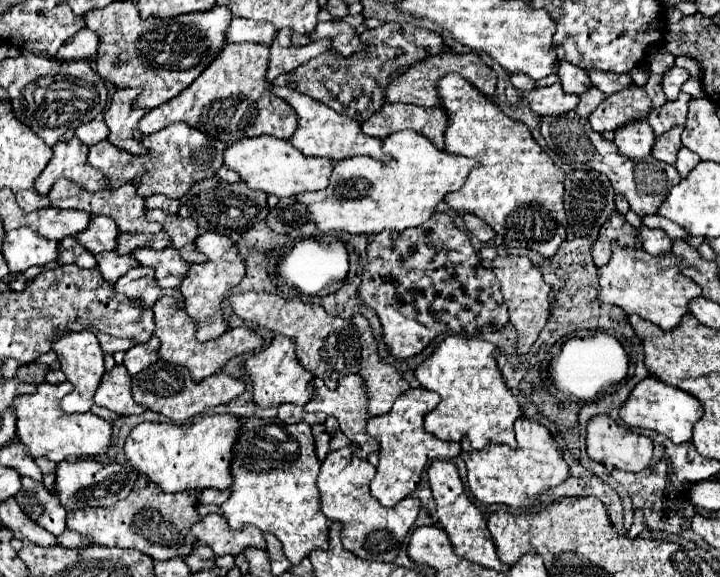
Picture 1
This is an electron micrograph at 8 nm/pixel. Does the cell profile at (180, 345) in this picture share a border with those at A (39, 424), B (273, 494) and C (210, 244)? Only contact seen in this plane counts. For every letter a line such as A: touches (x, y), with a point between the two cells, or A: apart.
A: apart
B: apart
C: touches (195, 329)

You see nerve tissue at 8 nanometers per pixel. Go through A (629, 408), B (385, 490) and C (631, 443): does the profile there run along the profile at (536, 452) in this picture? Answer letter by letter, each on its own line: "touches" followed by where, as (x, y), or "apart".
A: apart
B: touches (461, 448)
C: apart

